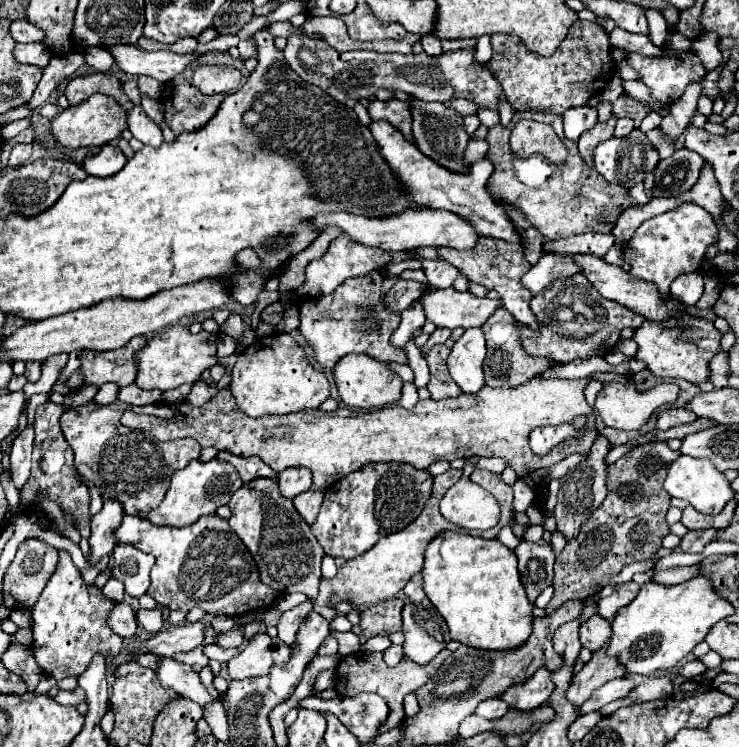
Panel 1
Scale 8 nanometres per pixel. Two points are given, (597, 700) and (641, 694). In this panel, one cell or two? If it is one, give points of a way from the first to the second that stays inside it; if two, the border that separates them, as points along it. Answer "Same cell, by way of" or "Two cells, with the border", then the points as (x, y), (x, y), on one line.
Two cells, with the border (599, 711), (602, 706), (631, 694), (631, 691), (636, 687), (636, 679)

